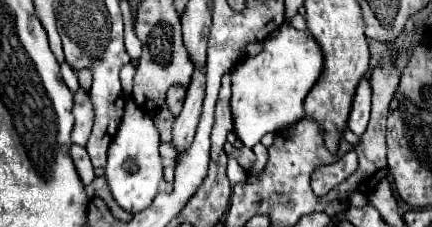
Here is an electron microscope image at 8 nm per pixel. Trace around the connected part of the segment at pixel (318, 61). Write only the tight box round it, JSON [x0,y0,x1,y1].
[231,23,325,147]

